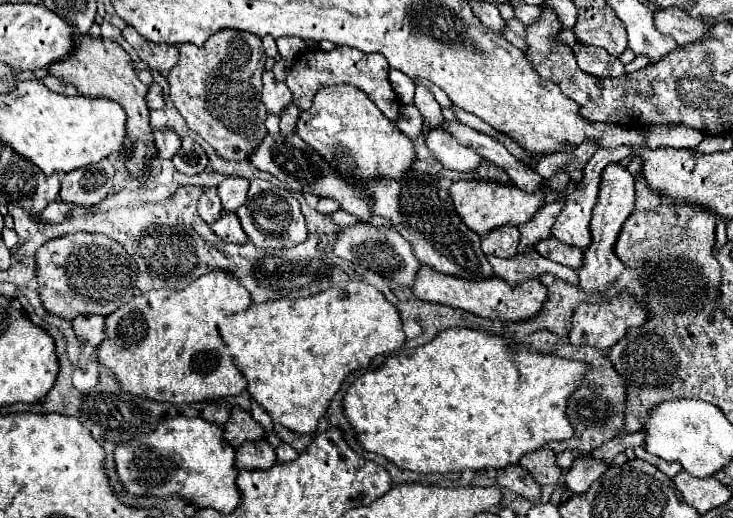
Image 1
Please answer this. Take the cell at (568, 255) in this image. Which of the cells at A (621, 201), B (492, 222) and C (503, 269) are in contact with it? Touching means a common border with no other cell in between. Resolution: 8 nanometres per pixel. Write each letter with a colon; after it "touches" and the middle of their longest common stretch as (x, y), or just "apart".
A: touches (582, 259)
B: apart
C: touches (553, 261)

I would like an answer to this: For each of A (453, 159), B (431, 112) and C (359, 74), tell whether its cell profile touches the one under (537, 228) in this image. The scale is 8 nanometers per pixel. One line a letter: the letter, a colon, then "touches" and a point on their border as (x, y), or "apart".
A: apart
B: apart
C: apart

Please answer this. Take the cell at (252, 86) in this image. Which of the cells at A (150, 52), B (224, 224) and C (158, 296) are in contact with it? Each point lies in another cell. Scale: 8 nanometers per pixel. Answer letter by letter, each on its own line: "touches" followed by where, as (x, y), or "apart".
A: touches (177, 60)
B: apart
C: apart

